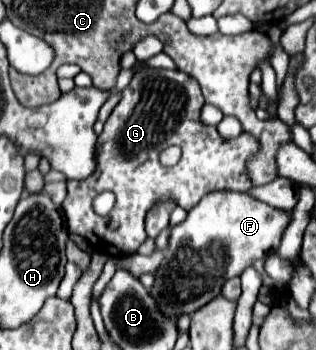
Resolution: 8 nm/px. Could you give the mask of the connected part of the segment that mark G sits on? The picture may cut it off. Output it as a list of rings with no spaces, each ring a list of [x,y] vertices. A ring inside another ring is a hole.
[[[136,64],[138,72],[134,74],[128,88],[124,88],[122,100],[112,112],[112,118],[106,120],[102,134],[96,142],[96,170],[86,180],[68,180],[68,194],[62,202],[62,214],[66,218],[68,232],[80,234],[86,238],[92,250],[106,252],[110,256],[126,256],[136,254],[140,244],[146,240],[144,232],[144,216],[146,212],[164,198],[174,198],[178,206],[184,206],[184,210],[194,208],[202,196],[214,190],[250,190],[250,176],[246,172],[246,162],[258,154],[258,140],[242,132],[234,140],[220,138],[216,126],[204,126],[200,122],[200,110],[202,110],[202,92],[198,82],[194,80],[194,96],[192,96],[192,78],[180,70],[148,70],[140,68]],[[168,146],[180,146],[182,158],[176,166],[164,168],[160,164],[160,152]],[[110,190],[116,197],[114,210],[108,216],[98,216],[92,208],[92,200],[100,194]]]

